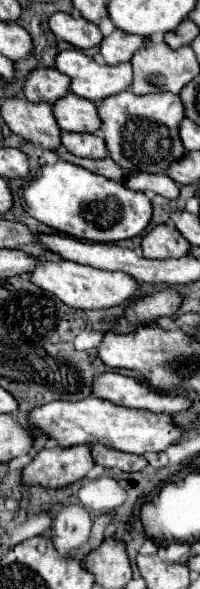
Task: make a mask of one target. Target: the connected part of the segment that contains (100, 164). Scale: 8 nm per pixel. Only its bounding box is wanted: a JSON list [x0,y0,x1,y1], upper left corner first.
[55,146,125,182]

